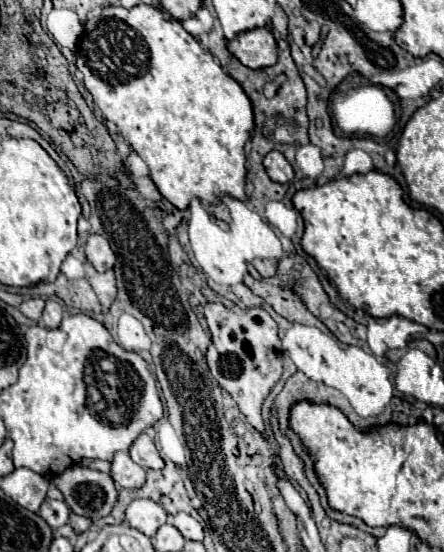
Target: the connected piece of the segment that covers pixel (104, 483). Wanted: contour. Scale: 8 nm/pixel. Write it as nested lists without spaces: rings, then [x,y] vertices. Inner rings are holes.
[[[68,467],[52,481],[64,493],[66,505],[74,513],[90,517],[92,521],[108,515],[118,497],[112,477],[90,467]]]

